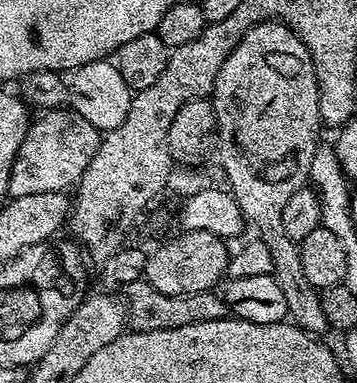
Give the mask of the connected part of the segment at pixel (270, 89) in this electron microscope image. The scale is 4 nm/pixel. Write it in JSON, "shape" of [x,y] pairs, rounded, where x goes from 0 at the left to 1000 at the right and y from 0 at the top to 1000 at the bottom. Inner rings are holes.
{"shape":[[[754,52],[709,68],[658,128],[647,128],[647,149],[625,159],[625,180],[597,214],[591,266],[608,308],[608,392],[619,436],[630,444],[636,496],[669,535],[675,564],[689,585],[723,593],[725,621],[759,650],[765,674],[765,721],[782,734],[782,755],[793,755],[793,775],[804,786],[807,830],[835,854],[891,880],[924,862],[916,828],[905,828],[905,796],[891,752],[860,734],[849,715],[849,681],[835,634],[793,598],[793,543],[815,504],[866,478],[871,410],[882,410],[882,389],[894,381],[888,363],[905,345],[899,298],[894,295],[894,222],[882,201],[882,170],[871,159],[871,138],[860,117],[832,89],[776,52]]]}

